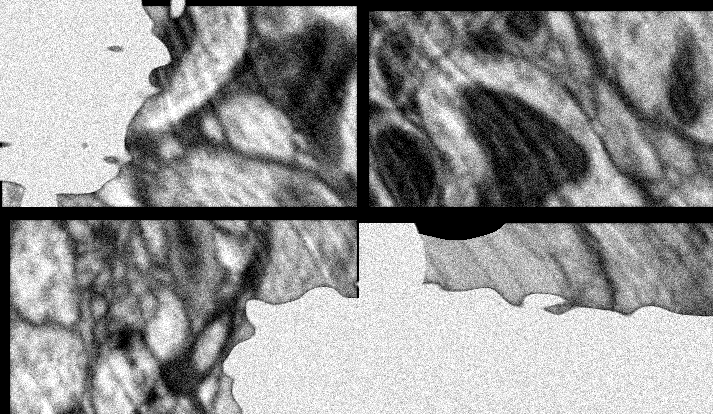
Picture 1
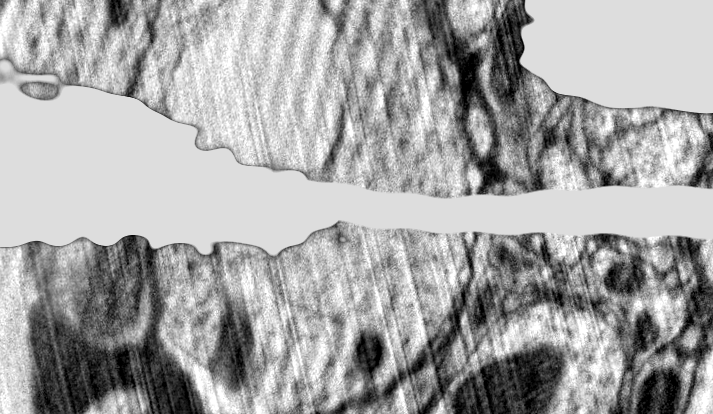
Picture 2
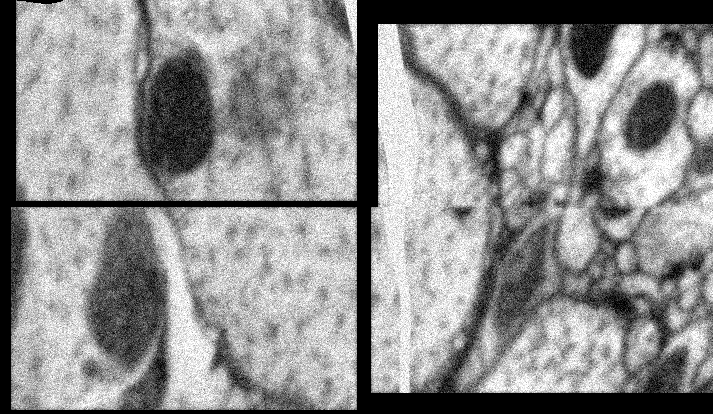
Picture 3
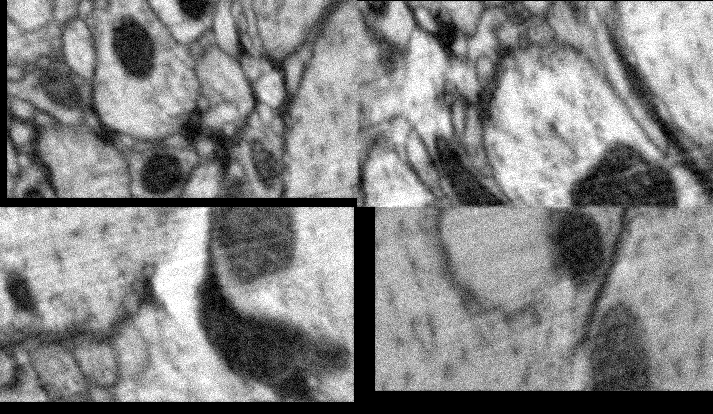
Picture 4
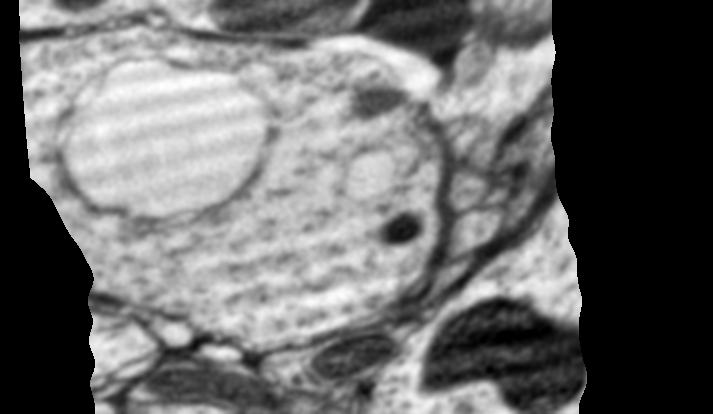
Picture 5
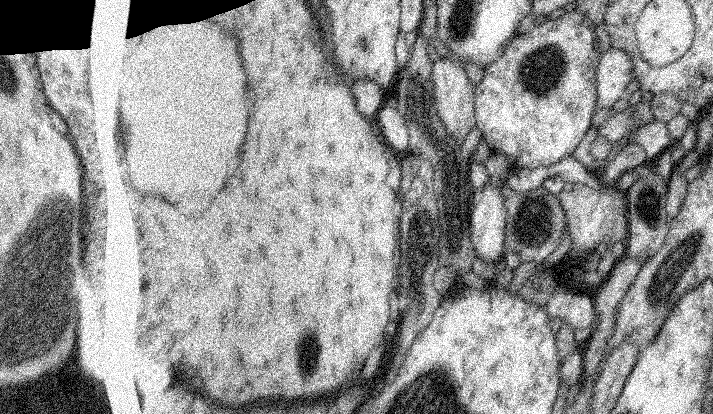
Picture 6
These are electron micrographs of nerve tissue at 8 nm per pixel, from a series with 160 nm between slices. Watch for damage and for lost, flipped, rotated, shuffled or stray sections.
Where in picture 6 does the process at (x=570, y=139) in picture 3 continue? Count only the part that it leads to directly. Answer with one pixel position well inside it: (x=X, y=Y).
(x=455, y=91)

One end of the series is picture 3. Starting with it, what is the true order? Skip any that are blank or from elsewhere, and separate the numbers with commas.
3, 4, 6, 5, 2, 1

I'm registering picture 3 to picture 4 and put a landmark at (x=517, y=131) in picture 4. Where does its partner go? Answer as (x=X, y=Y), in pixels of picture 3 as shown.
(x=614, y=341)

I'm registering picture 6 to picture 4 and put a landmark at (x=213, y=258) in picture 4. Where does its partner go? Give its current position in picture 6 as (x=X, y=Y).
(x=67, y=363)

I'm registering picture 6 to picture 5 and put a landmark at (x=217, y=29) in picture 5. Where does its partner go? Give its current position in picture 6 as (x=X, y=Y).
(x=77, y=188)

